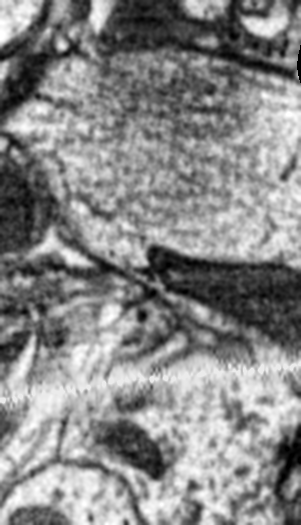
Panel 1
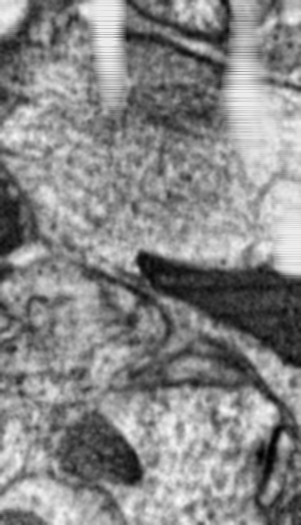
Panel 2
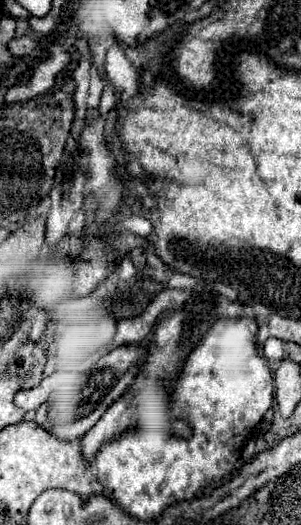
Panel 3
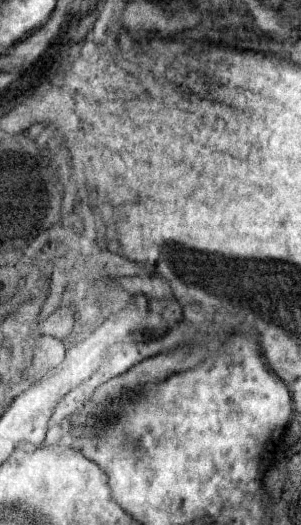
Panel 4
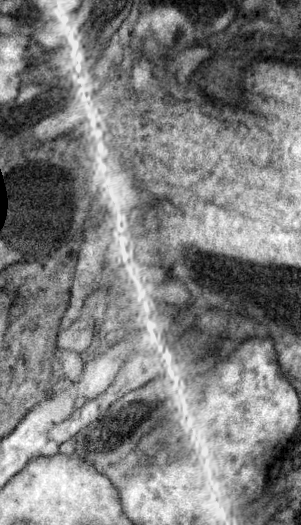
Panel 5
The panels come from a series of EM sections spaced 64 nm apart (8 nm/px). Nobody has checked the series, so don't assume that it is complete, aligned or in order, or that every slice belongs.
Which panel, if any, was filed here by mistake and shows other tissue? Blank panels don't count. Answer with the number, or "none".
none

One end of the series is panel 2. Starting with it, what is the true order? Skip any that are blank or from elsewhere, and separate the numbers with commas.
2, 1, 4, 5, 3

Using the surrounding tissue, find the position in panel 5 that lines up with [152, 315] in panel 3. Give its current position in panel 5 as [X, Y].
[176, 334]

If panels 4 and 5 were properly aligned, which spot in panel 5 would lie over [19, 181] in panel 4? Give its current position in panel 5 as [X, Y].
[43, 193]

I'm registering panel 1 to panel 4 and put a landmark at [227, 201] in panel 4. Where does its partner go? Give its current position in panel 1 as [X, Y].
[218, 208]

